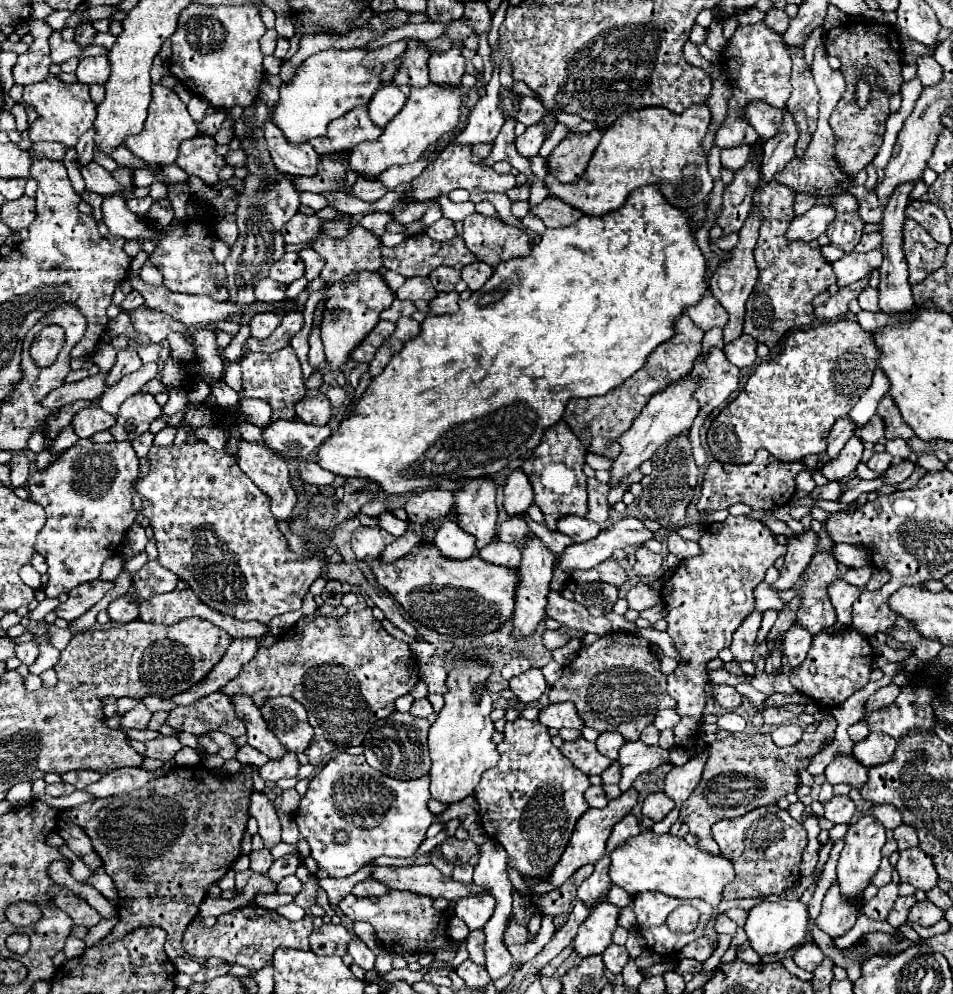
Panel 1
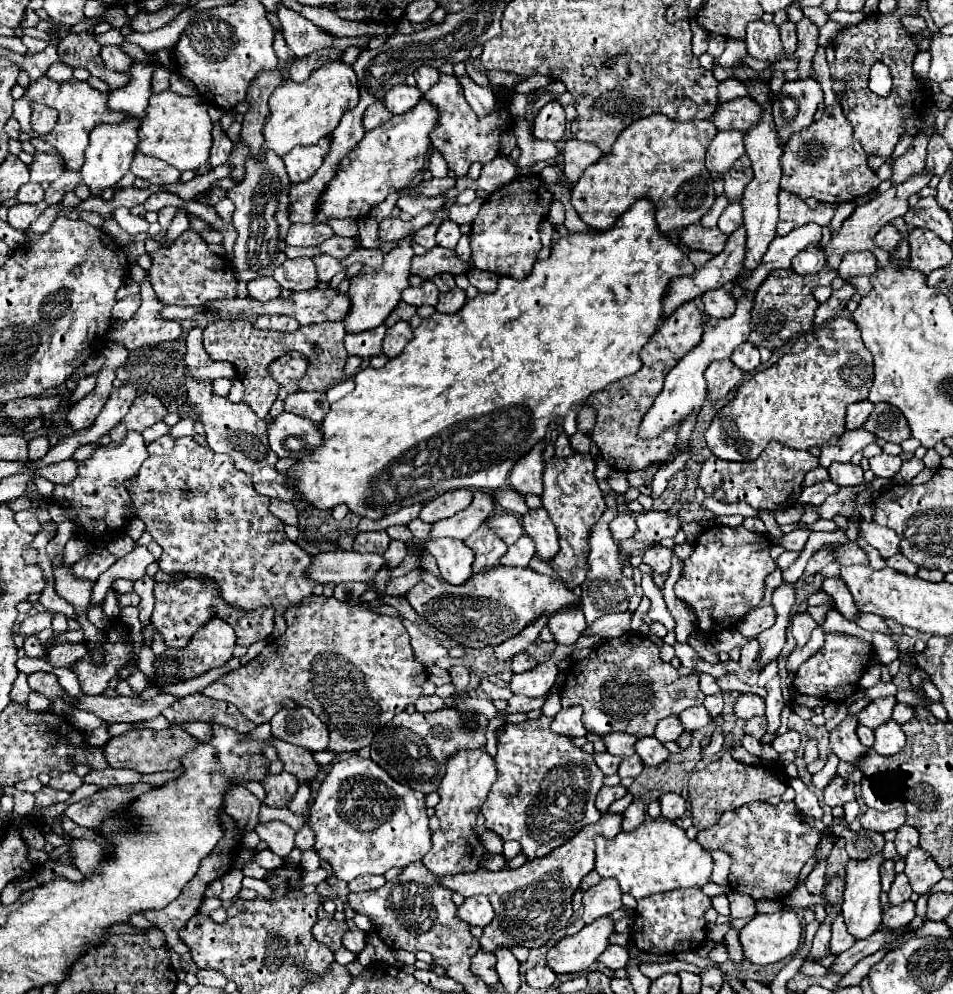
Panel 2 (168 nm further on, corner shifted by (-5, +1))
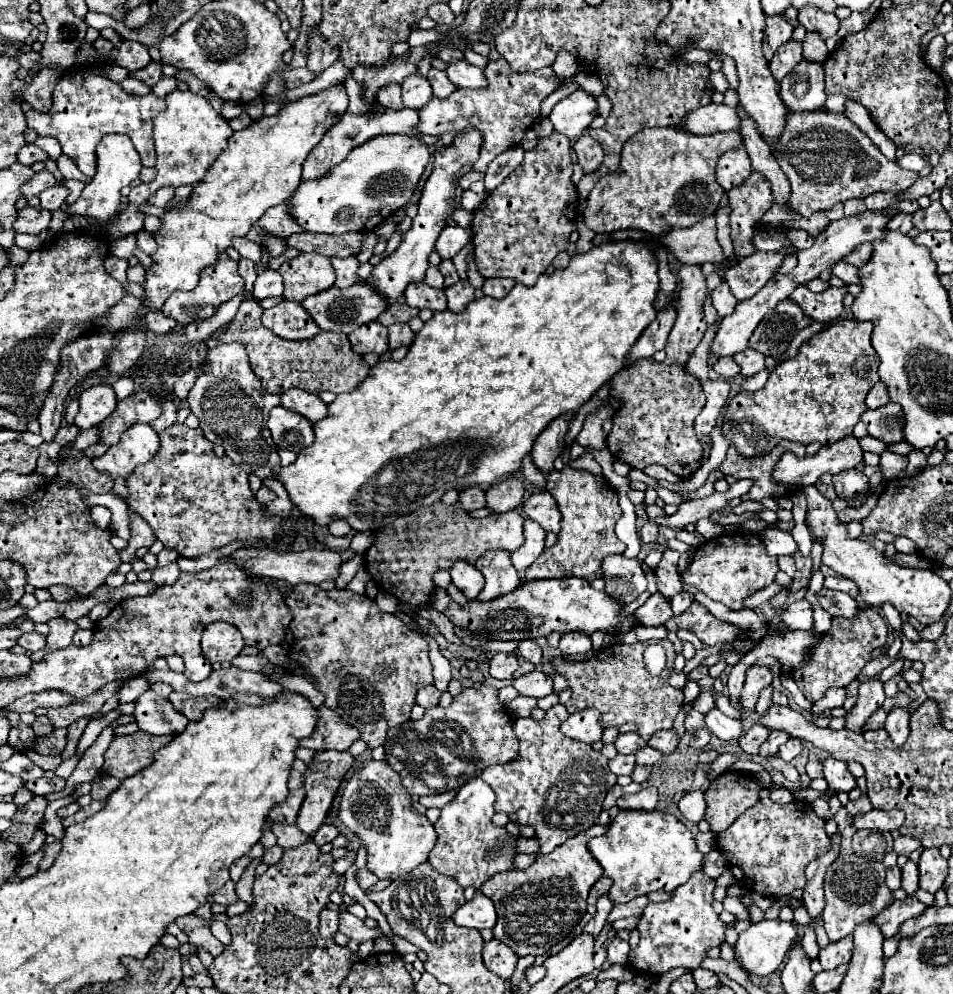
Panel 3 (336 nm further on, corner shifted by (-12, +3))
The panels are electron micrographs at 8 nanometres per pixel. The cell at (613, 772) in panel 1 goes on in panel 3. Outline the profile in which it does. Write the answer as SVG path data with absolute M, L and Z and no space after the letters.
M646 745L644 749L640 749L636 753L636 765L654 765L660 757L662 757L660 751L656 751L656 749L652 749L652 747Z

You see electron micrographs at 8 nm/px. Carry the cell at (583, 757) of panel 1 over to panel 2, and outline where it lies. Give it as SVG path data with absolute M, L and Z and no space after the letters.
M593 753L593 757L595 757L595 763L597 763L597 767L605 773L605 775L613 775L613 773L617 773L617 767L619 767L619 763L621 763L621 759L617 759L615 755L611 755L611 753Z

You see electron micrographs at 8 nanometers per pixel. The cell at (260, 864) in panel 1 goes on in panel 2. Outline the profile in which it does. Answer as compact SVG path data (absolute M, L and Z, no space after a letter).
M265 849L265 851L259 851L257 855L255 855L255 863L259 865L259 867L263 867L263 869L275 869L275 867L279 867L281 863L283 863L283 859L279 857L279 855L275 855L273 851L269 851L269 849Z

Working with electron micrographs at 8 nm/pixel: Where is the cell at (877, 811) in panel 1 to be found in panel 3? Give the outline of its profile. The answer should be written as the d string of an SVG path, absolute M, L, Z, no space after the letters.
M872 809L870 813L864 813L860 817L854 817L856 829L868 829L868 831L896 831L904 823L904 811L880 811Z

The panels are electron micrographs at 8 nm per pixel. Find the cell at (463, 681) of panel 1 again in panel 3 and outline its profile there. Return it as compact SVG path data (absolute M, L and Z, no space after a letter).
M472 777L460 787L456 799L442 807L442 815L434 823L438 841L428 857L428 863L434 865L436 871L454 877L462 887L480 889L480 885L494 873L512 869L516 841L506 833L506 829L496 829L492 825L494 797L492 787L482 777Z

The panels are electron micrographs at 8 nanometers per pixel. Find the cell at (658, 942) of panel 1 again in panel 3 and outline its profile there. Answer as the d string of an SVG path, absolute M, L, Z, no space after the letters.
M694 873L664 903L648 903L636 929L640 933L638 947L630 953L630 965L642 973L660 975L674 967L700 967L706 949L724 941L724 923L712 911L712 891L716 883L704 873Z

